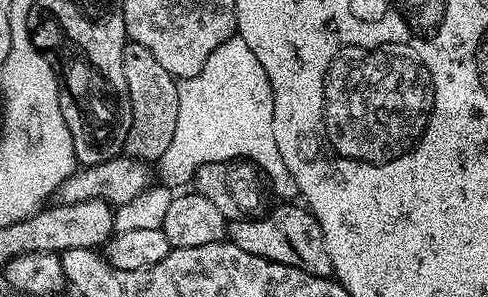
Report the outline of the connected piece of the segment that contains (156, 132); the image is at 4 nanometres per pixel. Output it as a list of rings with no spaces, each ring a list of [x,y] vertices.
[[[127,41],[124,48],[124,80],[130,93],[130,127],[126,137],[125,153],[147,164],[157,163],[164,156],[172,136],[176,133],[176,112],[180,112],[178,82],[168,68],[163,68],[156,56],[144,44]]]

